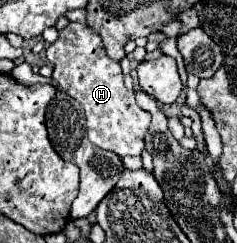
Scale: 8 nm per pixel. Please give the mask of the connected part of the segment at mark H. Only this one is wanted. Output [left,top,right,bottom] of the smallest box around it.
[46,23,150,157]

